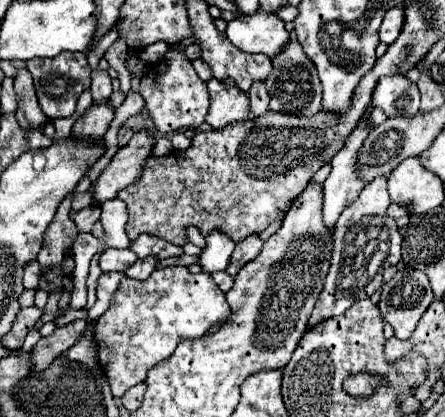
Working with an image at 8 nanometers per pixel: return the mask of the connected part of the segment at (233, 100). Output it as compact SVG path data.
M215 78L209 80L207 86L209 86L209 94L211 94L211 108L209 108L205 122L211 128L219 130L227 124L249 118L249 100L247 100L245 92L241 92L235 86L229 88Z

